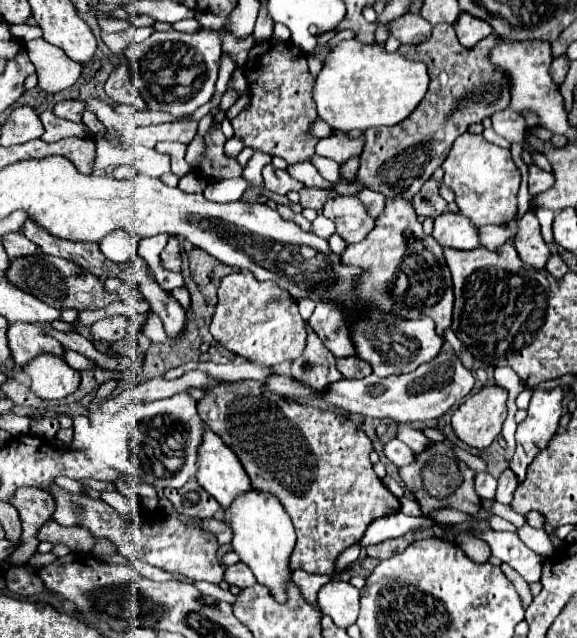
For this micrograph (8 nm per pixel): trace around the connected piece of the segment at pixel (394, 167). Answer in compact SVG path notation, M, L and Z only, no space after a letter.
M438 23L424 43L400 45L398 53L406 59L426 63L430 69L430 87L418 109L414 109L406 121L386 129L366 131L366 145L360 155L358 177L354 183L380 191L386 199L398 195L410 201L442 165L450 145L468 129L468 125L482 123L482 119L506 109L510 103L510 87L506 87L508 79L494 69L488 59L488 51L494 43L494 37L486 37L474 45L474 49L466 49L458 43L452 25Z

